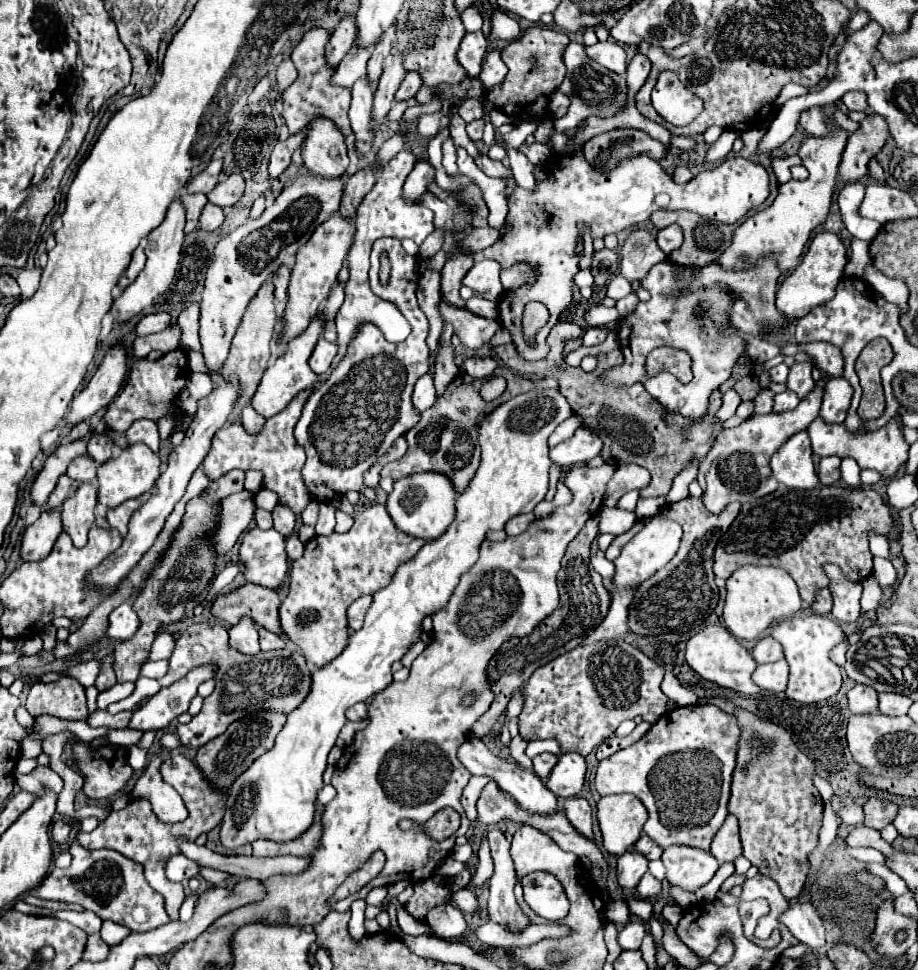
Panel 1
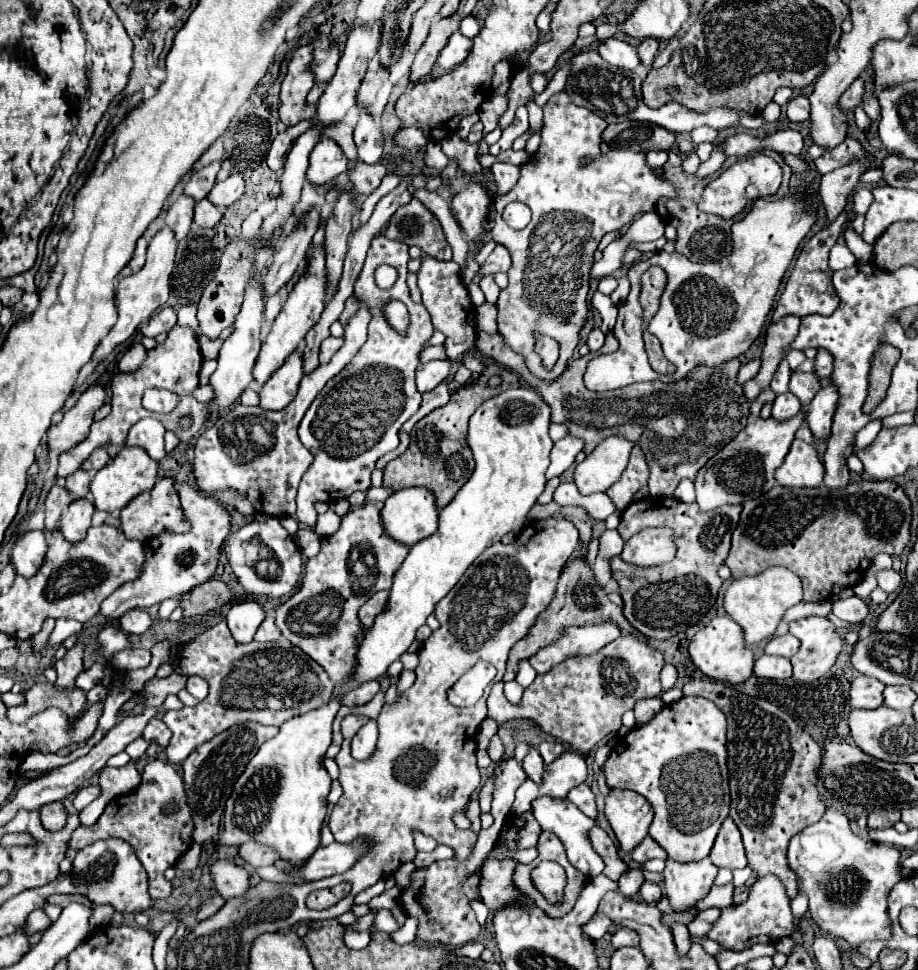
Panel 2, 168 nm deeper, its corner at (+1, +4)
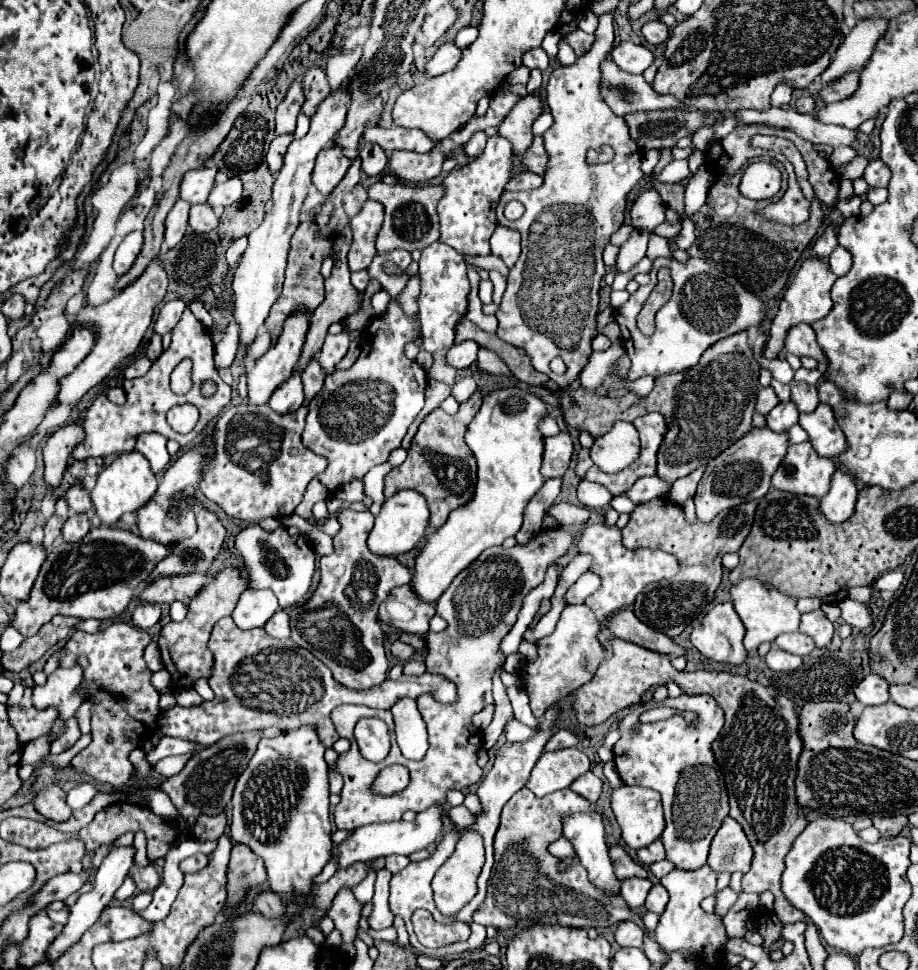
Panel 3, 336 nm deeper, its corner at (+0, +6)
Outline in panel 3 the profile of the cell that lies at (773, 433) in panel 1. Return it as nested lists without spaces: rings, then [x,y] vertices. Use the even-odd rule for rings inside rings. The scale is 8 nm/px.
[[[768,426],[752,428],[746,436],[734,442],[726,452],[722,452],[706,470],[702,480],[698,482],[698,490],[694,494],[696,516],[702,522],[710,522],[720,510],[734,508],[738,504],[760,500],[768,488],[770,478],[776,472],[778,464],[786,456],[788,450],[788,432],[772,432]]]

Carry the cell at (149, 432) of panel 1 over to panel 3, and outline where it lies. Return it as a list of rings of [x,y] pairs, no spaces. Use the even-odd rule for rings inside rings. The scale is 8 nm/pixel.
[[[154,432],[140,434],[136,440],[136,450],[148,458],[154,474],[164,470],[166,464],[170,462],[170,454],[166,450],[166,438],[162,434],[154,434]]]

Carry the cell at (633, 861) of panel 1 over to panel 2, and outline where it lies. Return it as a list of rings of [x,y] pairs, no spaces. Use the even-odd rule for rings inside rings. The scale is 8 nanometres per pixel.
[[[639,868],[627,870],[627,872],[619,878],[619,892],[621,892],[623,896],[627,896],[627,898],[633,898],[633,896],[639,892],[639,888],[641,888],[643,882],[645,882],[645,878],[643,878],[643,872],[641,872]]]

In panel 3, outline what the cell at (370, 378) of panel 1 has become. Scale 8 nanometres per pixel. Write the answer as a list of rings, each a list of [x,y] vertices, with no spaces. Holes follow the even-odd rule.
[[[404,250],[378,252],[368,266],[370,280],[376,280],[384,292],[390,294],[386,310],[376,318],[382,324],[368,324],[360,340],[360,356],[348,370],[336,370],[328,374],[320,396],[314,396],[306,416],[306,428],[302,434],[302,444],[312,452],[328,460],[328,468],[310,480],[302,502],[296,506],[296,514],[304,520],[312,520],[312,506],[320,500],[328,500],[334,492],[352,482],[354,478],[364,478],[366,472],[382,462],[388,454],[400,446],[408,426],[424,406],[426,372],[404,354],[404,346],[420,336],[418,314],[408,316],[398,296],[406,288],[410,276],[406,268],[412,256]],[[392,260],[402,270],[400,276],[388,276],[382,272],[382,264]]]

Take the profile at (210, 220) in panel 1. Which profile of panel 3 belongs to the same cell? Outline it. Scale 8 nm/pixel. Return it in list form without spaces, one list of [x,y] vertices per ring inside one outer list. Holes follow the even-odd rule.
[[[208,204],[192,206],[190,208],[190,226],[194,228],[194,232],[210,232],[212,228],[218,226],[218,216],[214,214],[214,210]]]

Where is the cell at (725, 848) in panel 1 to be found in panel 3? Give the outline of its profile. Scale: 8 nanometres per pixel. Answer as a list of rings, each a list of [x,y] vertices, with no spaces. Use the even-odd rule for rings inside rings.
[[[728,816],[712,840],[708,864],[716,872],[746,874],[750,870],[750,862],[752,862],[750,842],[746,834],[742,832],[742,826]]]

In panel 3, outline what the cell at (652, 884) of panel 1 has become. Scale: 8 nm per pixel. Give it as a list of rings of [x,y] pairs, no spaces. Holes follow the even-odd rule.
[[[654,884],[648,892],[648,898],[646,898],[646,910],[650,912],[656,912],[656,914],[662,914],[664,908],[666,908],[666,902],[668,902],[668,892],[662,884]]]

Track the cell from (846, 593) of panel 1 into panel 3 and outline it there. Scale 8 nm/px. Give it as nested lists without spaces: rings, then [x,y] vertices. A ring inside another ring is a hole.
[[[842,600],[838,604],[838,608],[842,610],[842,620],[848,622],[852,628],[868,628],[872,626],[872,614],[870,614],[870,608],[866,602],[858,602],[858,600]]]

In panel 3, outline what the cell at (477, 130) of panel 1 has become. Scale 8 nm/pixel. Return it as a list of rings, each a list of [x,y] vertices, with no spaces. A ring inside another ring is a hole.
[[[476,132],[476,134],[466,142],[466,146],[464,146],[466,154],[468,154],[468,156],[480,156],[480,154],[482,154],[482,148],[486,146],[486,140],[488,140],[488,136],[486,136],[484,132]]]

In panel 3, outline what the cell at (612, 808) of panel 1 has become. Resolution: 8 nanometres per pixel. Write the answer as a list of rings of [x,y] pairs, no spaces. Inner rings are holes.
[[[620,786],[612,792],[612,810],[628,848],[642,848],[654,842],[664,830],[660,794],[640,786]]]

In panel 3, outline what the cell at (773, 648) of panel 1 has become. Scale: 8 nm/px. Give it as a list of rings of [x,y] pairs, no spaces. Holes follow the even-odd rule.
[[[790,632],[790,634],[782,634],[774,640],[774,644],[786,652],[792,652],[792,654],[798,654],[798,656],[804,656],[804,654],[810,654],[814,650],[814,642],[810,640],[810,636],[800,636],[802,632]]]

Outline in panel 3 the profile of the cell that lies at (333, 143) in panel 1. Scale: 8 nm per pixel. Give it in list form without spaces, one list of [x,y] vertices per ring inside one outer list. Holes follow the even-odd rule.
[[[330,146],[318,154],[314,172],[312,172],[312,182],[314,186],[326,196],[334,190],[334,186],[344,178],[348,166],[352,162],[342,154],[342,148]]]

